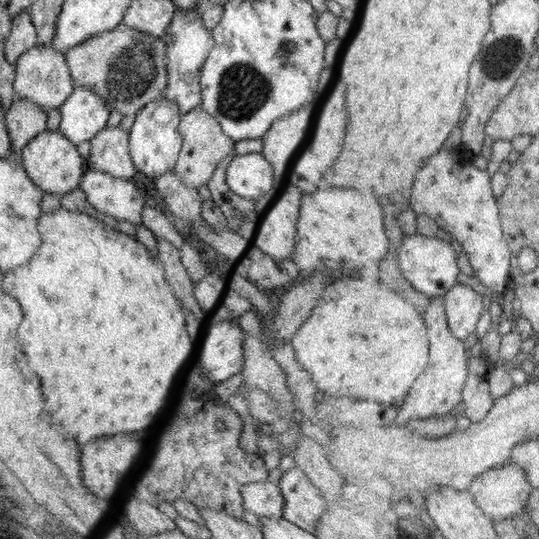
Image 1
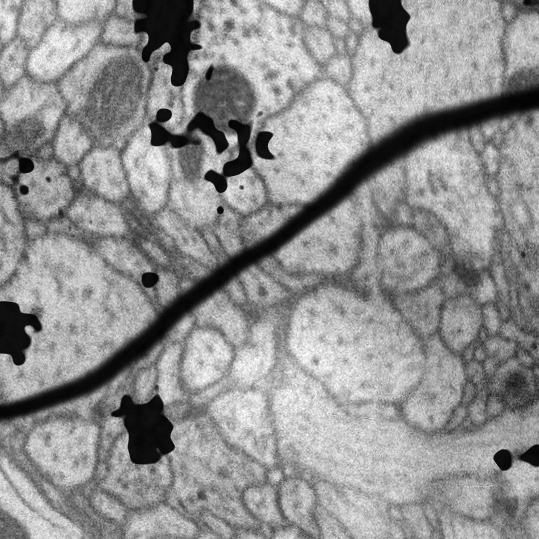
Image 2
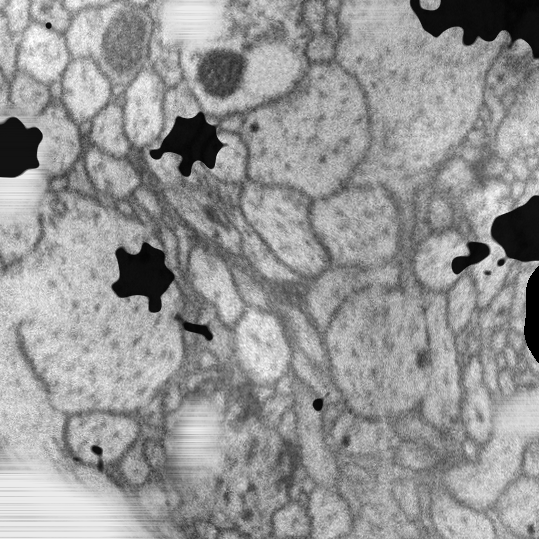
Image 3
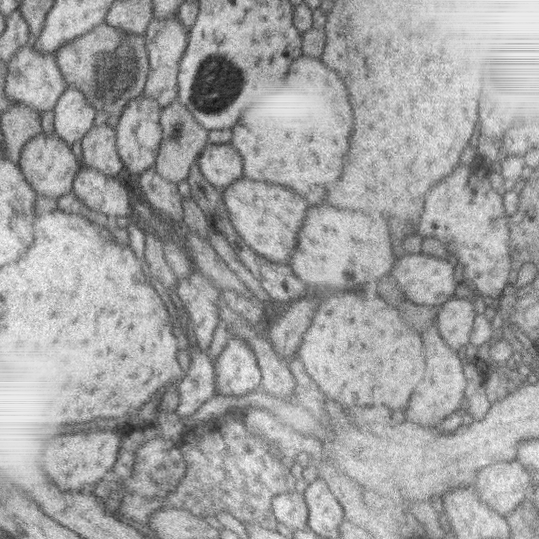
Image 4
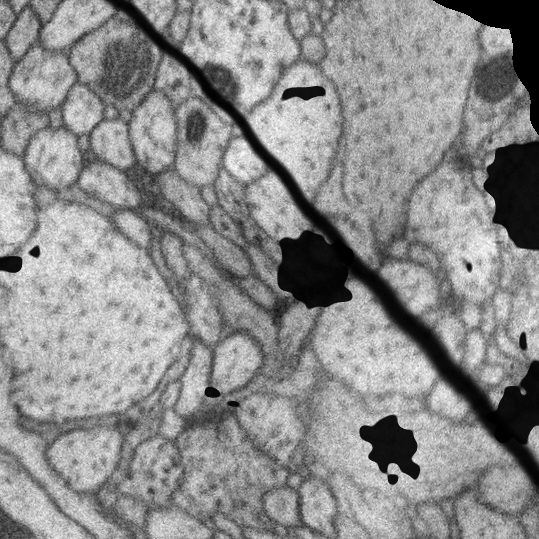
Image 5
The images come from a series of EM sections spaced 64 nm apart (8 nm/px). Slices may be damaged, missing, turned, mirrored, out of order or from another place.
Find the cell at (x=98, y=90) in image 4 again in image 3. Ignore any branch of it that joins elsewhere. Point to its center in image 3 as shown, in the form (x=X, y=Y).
(x=119, y=38)

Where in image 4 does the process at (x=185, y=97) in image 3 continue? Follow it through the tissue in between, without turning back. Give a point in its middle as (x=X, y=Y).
(x=183, y=142)

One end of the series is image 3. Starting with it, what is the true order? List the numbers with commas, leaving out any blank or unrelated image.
3, 1, 4, 5, 2

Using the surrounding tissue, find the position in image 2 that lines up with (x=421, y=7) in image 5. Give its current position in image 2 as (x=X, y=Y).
(x=447, y=19)

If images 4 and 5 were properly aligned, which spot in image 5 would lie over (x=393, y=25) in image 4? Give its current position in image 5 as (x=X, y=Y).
(x=387, y=37)

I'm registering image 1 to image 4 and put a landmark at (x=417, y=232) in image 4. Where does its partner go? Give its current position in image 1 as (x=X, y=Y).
(x=407, y=213)

